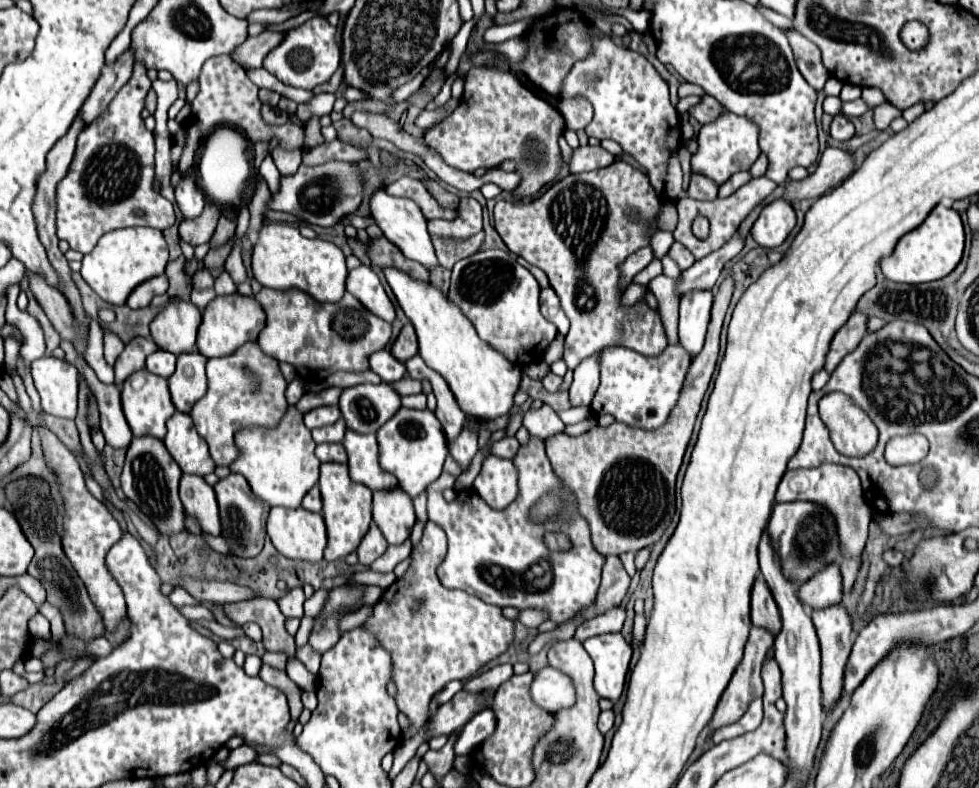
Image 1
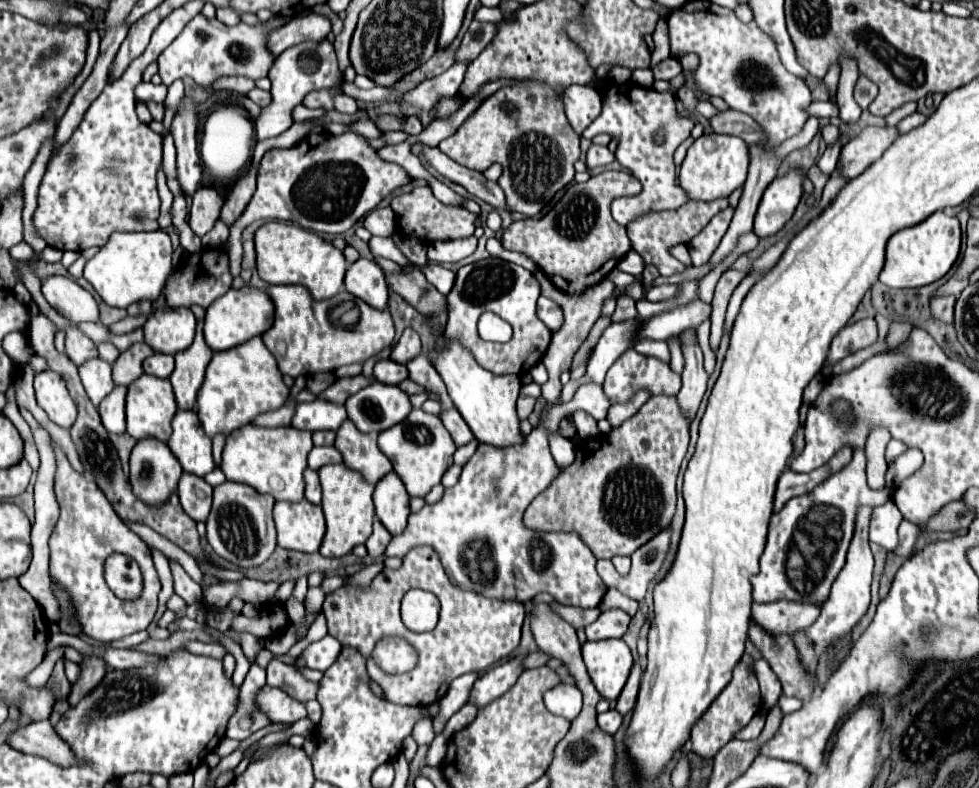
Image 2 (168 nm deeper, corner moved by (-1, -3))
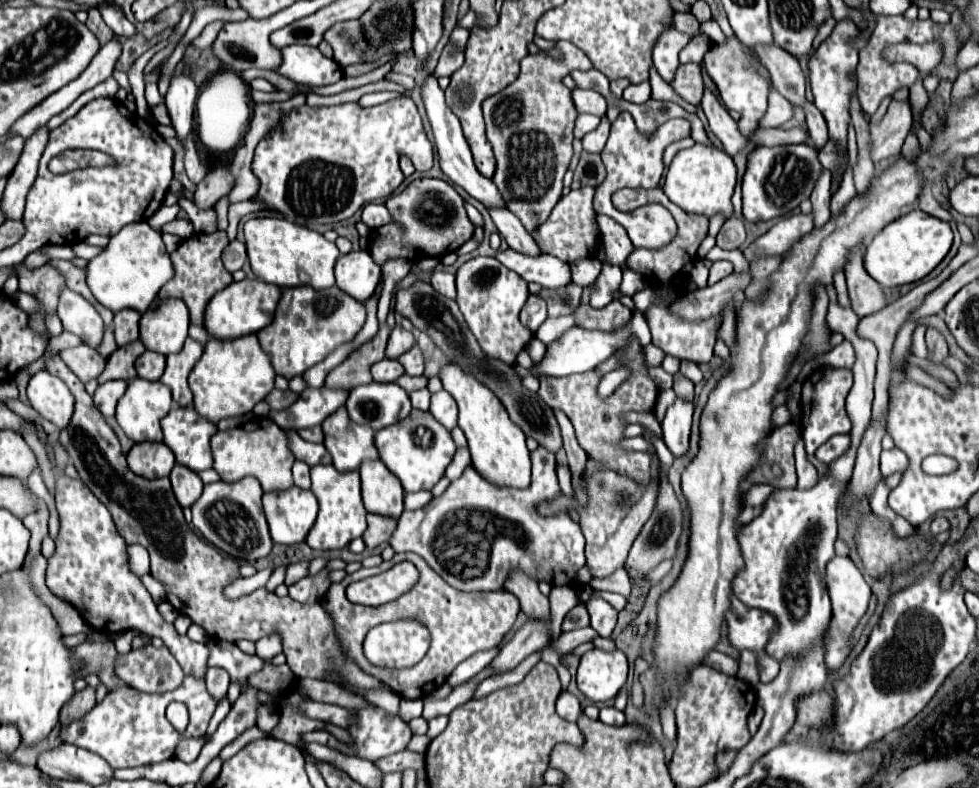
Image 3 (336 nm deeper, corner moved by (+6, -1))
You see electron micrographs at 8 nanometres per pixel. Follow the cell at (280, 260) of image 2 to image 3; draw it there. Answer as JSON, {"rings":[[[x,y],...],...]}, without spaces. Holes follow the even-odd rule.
{"rings":[[[255,217],[245,223],[245,245],[253,273],[265,283],[275,283],[279,287],[309,285],[317,291],[335,285],[333,267],[339,249],[317,231],[279,217]]]}

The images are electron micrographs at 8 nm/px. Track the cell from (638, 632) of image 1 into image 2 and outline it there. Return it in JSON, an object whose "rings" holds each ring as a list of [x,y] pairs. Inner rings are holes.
{"rings":[[[641,657],[634,663],[626,685],[617,700],[616,710],[622,715],[632,711],[635,706],[643,673],[641,664],[645,663],[646,657]]]}

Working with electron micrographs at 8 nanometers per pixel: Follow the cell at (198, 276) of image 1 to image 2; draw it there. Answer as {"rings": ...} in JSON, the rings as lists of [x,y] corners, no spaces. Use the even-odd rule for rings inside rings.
{"rings":[[[204,319],[198,321],[192,347],[174,355],[176,369],[170,375],[180,409],[196,409],[196,393],[204,381],[204,369],[212,359],[212,349],[203,335]]]}

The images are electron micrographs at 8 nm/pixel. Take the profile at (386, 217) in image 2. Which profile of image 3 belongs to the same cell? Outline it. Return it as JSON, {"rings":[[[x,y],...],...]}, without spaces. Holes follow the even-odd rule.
{"rings":[[[369,203],[363,207],[363,223],[369,227],[369,229],[377,229],[385,223],[391,221],[391,215],[387,211],[385,205],[381,203]]]}

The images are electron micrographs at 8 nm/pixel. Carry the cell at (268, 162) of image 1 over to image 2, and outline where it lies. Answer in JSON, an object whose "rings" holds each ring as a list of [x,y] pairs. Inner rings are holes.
{"rings":[[[328,39],[320,43],[300,43],[284,53],[280,53],[268,73],[268,79],[272,81],[272,103],[264,107],[256,119],[256,137],[258,141],[264,141],[268,137],[278,137],[284,133],[294,121],[292,121],[292,109],[302,103],[306,93],[316,89],[332,89],[340,81],[340,69],[336,61],[334,47]],[[320,49],[322,49],[322,63],[320,63]],[[322,65],[322,71],[320,71]]]}

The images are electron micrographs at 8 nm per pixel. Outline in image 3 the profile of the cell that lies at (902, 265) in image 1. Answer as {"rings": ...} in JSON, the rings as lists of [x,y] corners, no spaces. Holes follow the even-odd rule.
{"rings":[[[913,209],[901,215],[899,219],[895,219],[893,223],[889,223],[887,227],[883,227],[873,237],[873,241],[867,247],[865,269],[883,287],[897,287],[897,285],[913,283],[929,275],[943,261],[943,257],[951,249],[951,243],[953,243],[953,231],[949,223],[921,209]]]}

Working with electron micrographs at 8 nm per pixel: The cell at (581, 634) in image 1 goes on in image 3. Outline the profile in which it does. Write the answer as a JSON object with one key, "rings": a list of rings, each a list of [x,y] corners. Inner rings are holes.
{"rings":[[[589,599],[587,601],[587,611],[591,615],[591,627],[601,635],[601,637],[611,637],[615,625],[617,625],[617,611],[603,599]]]}

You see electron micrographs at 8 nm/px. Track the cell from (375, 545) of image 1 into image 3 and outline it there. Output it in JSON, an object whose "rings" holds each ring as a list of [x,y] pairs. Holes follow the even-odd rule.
{"rings":[[[373,513],[367,515],[367,523],[369,523],[369,527],[363,533],[363,541],[365,541],[367,549],[375,549],[377,545],[389,541],[391,533],[397,527],[397,519],[381,517],[381,515],[373,515]]]}

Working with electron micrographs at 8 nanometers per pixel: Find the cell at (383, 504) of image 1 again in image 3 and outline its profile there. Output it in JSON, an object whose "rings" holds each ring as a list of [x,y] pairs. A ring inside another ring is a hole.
{"rings":[[[377,459],[359,467],[363,503],[369,513],[399,519],[403,513],[403,487],[399,479]]]}

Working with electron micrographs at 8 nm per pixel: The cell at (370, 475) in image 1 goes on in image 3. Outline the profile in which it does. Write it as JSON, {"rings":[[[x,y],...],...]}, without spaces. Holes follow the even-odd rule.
{"rings":[[[345,407],[337,409],[323,421],[325,447],[333,457],[333,465],[339,471],[355,471],[363,461],[379,459],[373,445],[375,431],[363,425],[355,425]]]}

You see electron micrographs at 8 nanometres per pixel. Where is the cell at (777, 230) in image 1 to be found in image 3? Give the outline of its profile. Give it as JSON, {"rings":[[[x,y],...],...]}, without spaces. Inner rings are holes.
{"rings":[[[779,145],[755,147],[749,155],[749,167],[743,177],[743,215],[751,223],[769,221],[791,213],[803,199],[807,199],[819,179],[823,167],[817,151],[809,145]]]}

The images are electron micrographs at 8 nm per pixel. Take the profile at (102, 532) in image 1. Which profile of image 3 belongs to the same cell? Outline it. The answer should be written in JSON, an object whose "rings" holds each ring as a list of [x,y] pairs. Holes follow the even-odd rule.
{"rings":[[[57,473],[55,501],[59,511],[59,533],[55,537],[55,553],[47,559],[49,591],[73,605],[83,621],[95,631],[115,635],[127,629],[139,629],[153,637],[161,637],[165,647],[177,659],[187,675],[205,677],[209,649],[205,643],[195,643],[187,635],[179,635],[173,625],[165,623],[157,613],[157,605],[141,579],[129,569],[127,543],[119,535],[107,507],[85,487],[81,479],[71,479]]]}

